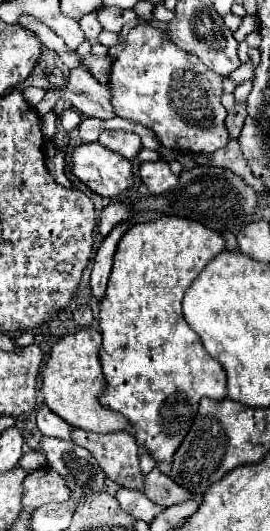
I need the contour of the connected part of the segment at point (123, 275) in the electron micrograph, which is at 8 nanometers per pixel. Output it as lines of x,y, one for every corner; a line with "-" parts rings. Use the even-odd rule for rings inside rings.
161,217
147,223
135,223
125,231
117,245
113,271
99,313
99,327
103,335
101,365
107,379
107,389
101,395
101,405
129,419
137,443
147,447
155,461
171,463
171,457
187,435
203,397
225,397
223,367
219,361
209,357
199,335
187,325
181,311
185,289
203,271
203,267
223,251
223,235
197,221
181,217

